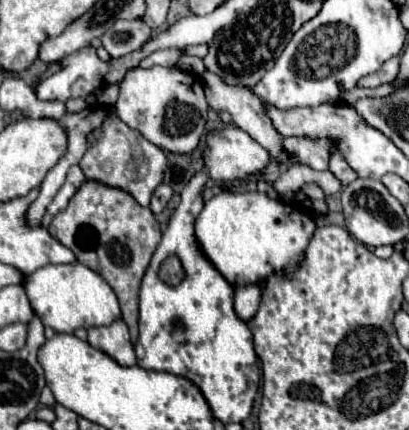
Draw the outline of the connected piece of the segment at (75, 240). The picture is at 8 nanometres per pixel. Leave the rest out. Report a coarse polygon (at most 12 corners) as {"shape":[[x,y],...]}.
{"shape":[[84,181],[48,231],[114,289],[136,343],[152,211]]}

